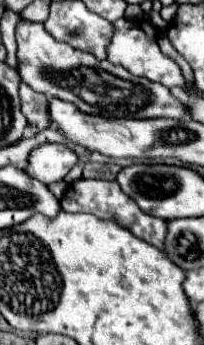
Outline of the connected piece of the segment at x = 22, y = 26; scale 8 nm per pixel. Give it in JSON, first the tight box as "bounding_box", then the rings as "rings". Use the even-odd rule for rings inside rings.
{"bounding_box":[17,20,187,118],"rings":[[[21,20],[17,24],[17,58],[21,80],[35,92],[75,104],[81,112],[105,118],[183,118],[187,110],[161,84],[151,84],[109,60],[97,60],[89,52],[81,52],[65,42],[55,40],[43,24]]]}

